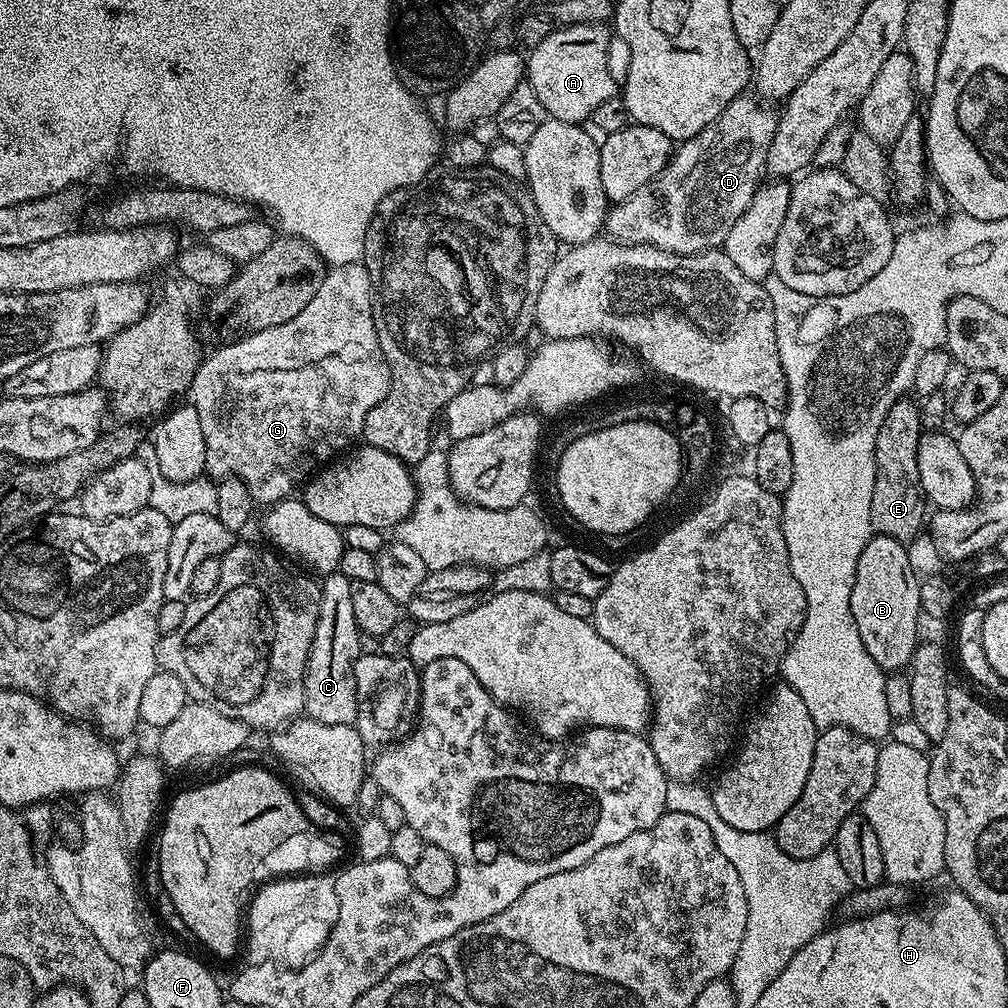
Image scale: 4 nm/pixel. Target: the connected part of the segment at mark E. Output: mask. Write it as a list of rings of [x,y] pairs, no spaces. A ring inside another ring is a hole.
[[[901,398],[894,402],[894,406],[890,406],[890,410],[886,414],[886,418],[882,422],[882,426],[878,430],[878,438],[874,442],[874,462],[876,463],[876,481],[874,482],[874,498],[872,499],[872,527],[881,536],[889,536],[894,538],[898,543],[905,546],[911,545],[911,540],[920,532],[920,527],[925,527],[926,516],[924,520],[924,508],[926,509],[926,501],[924,493],[920,490],[920,475],[918,474],[918,442],[922,435],[920,426],[920,404],[917,401],[908,400],[909,398]]]

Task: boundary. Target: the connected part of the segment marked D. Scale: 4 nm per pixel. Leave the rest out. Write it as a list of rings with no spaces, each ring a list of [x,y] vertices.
[[[741,94],[706,130],[683,141],[673,151],[671,160],[648,187],[638,190],[630,198],[613,203],[608,209],[606,232],[618,244],[649,244],[676,256],[693,256],[699,252],[716,250],[730,234],[730,226],[742,218],[750,206],[757,188],[761,187],[766,169],[766,154],[776,133],[777,113],[771,112],[755,95]]]

